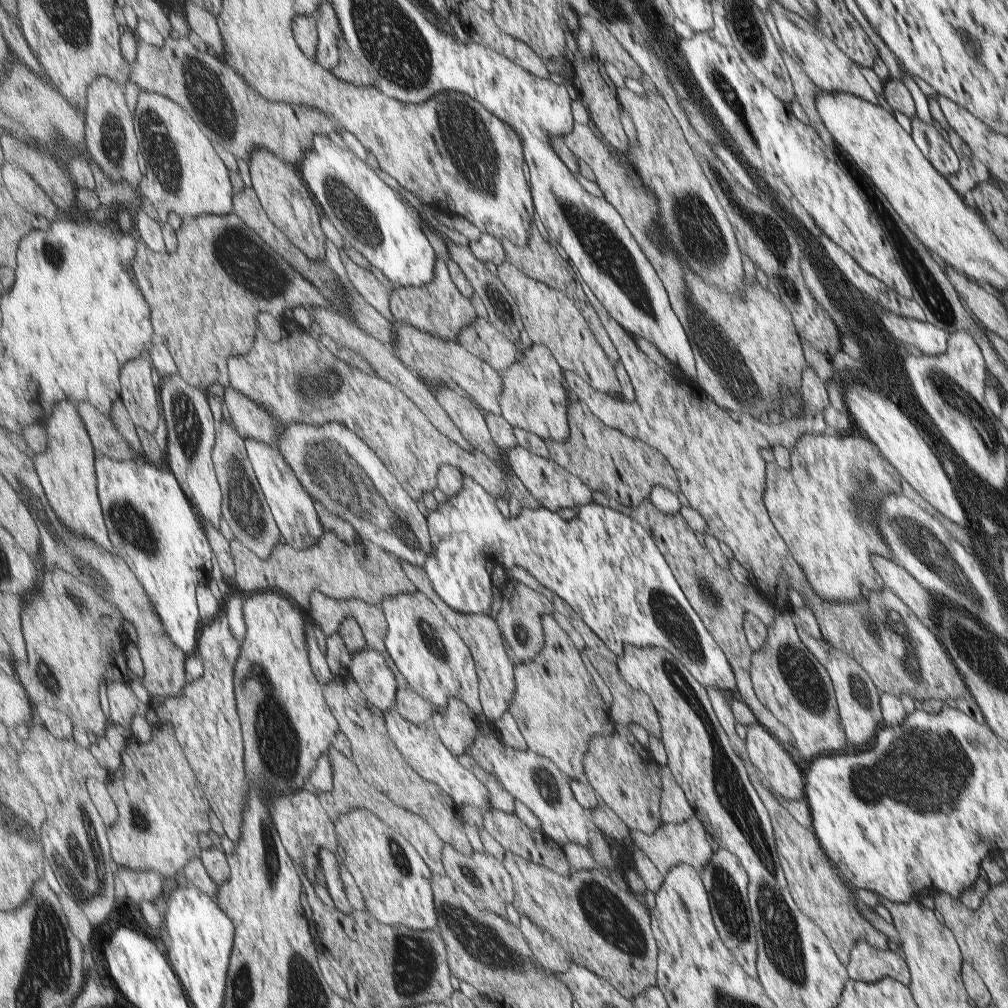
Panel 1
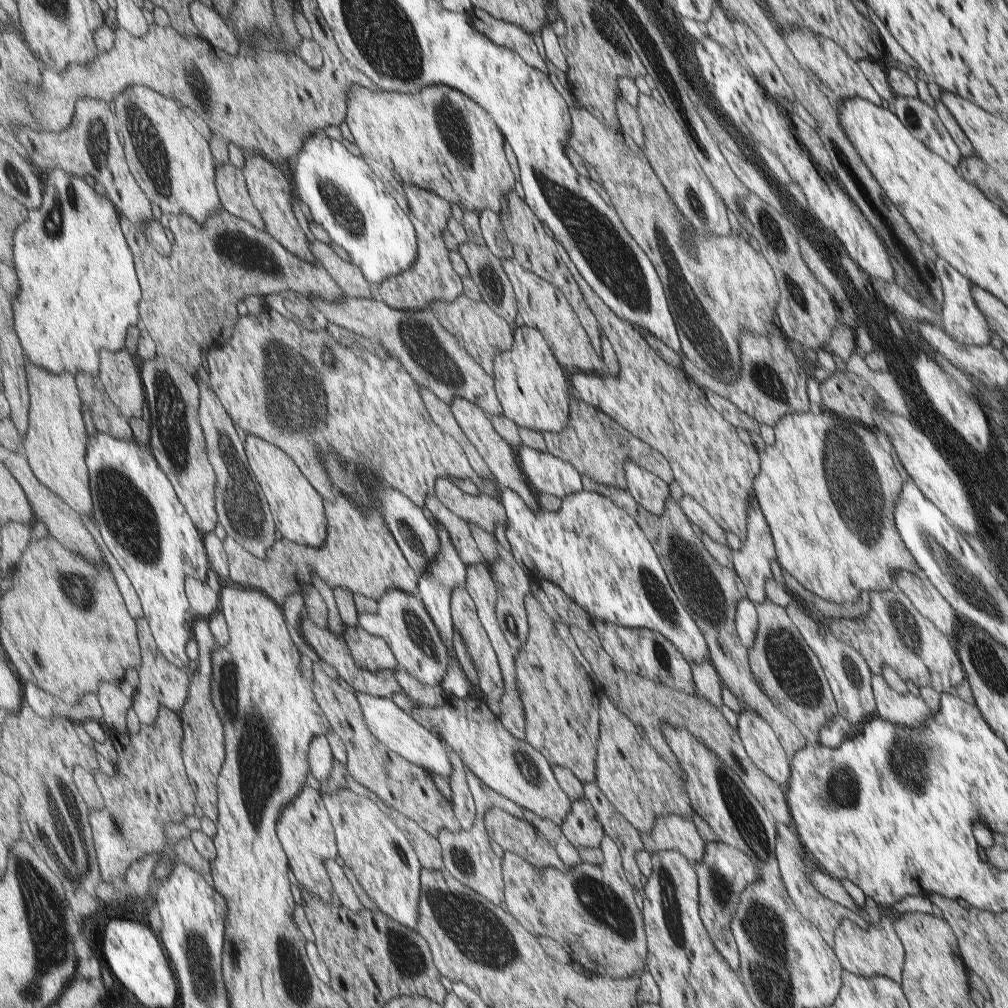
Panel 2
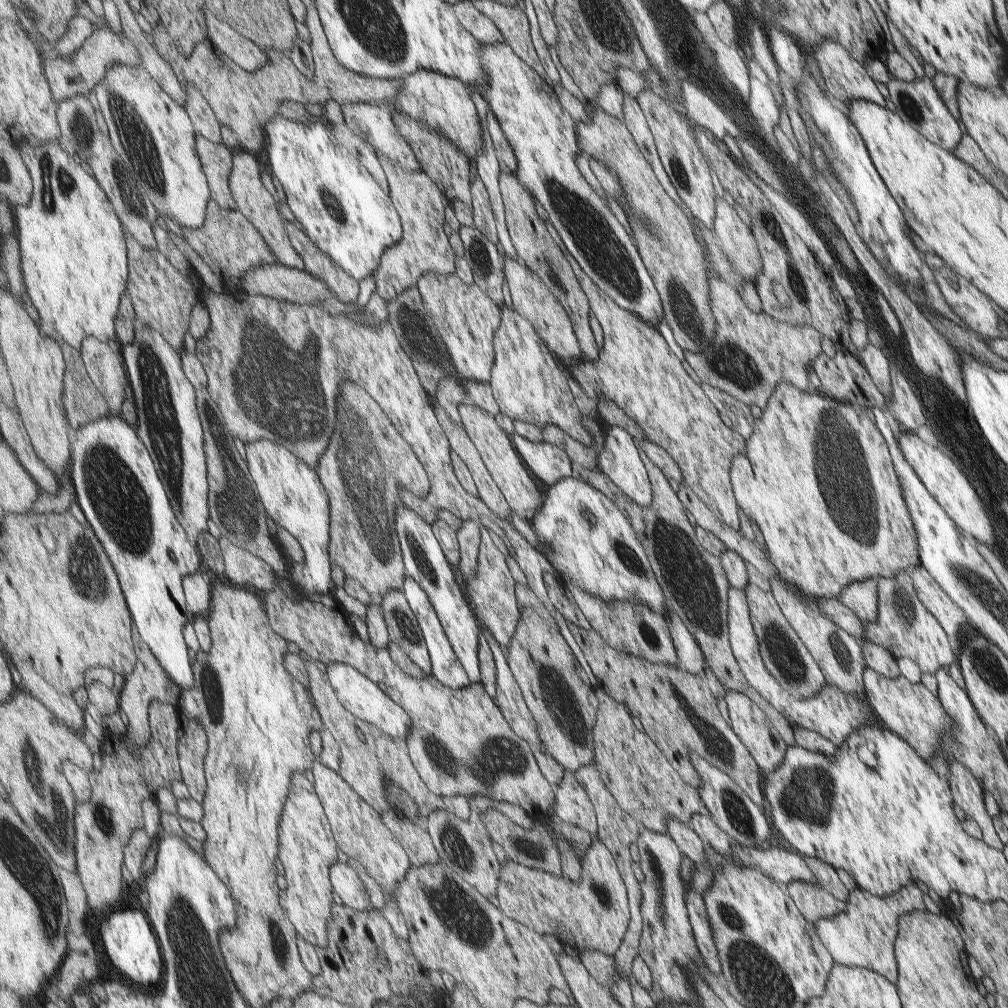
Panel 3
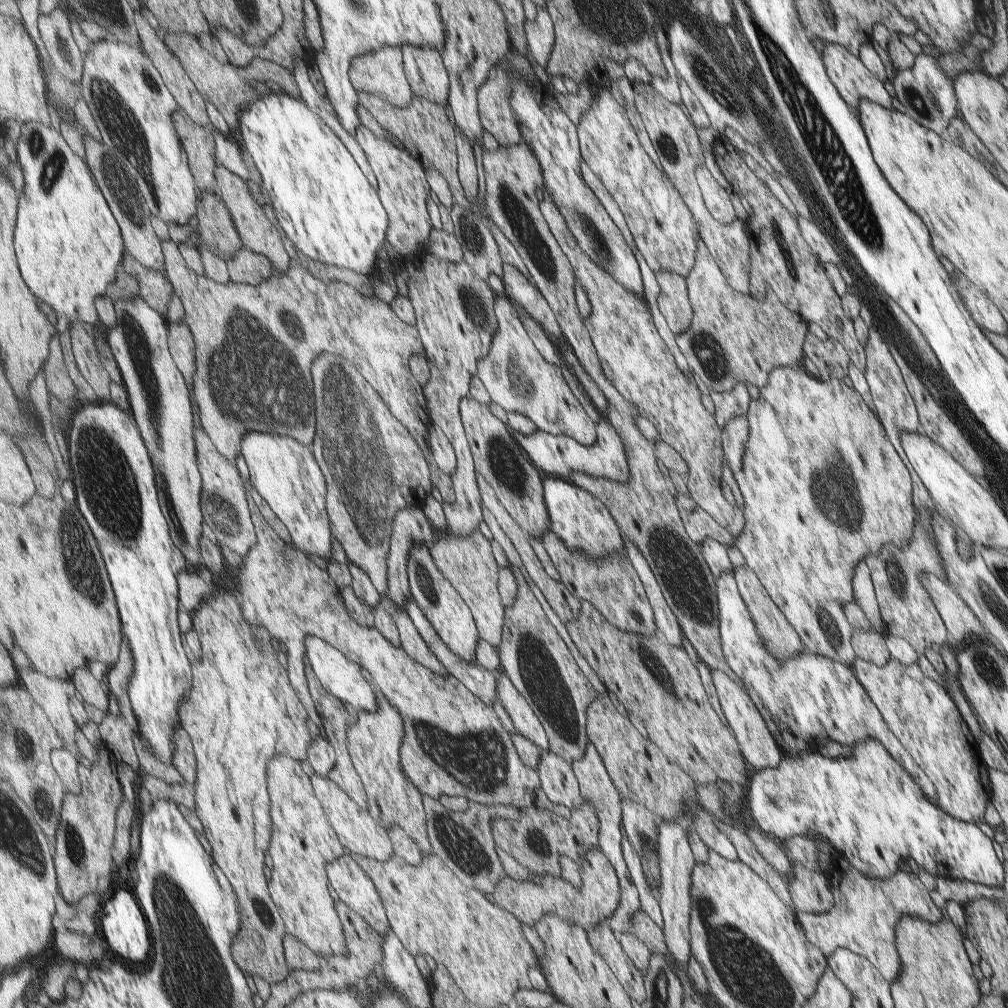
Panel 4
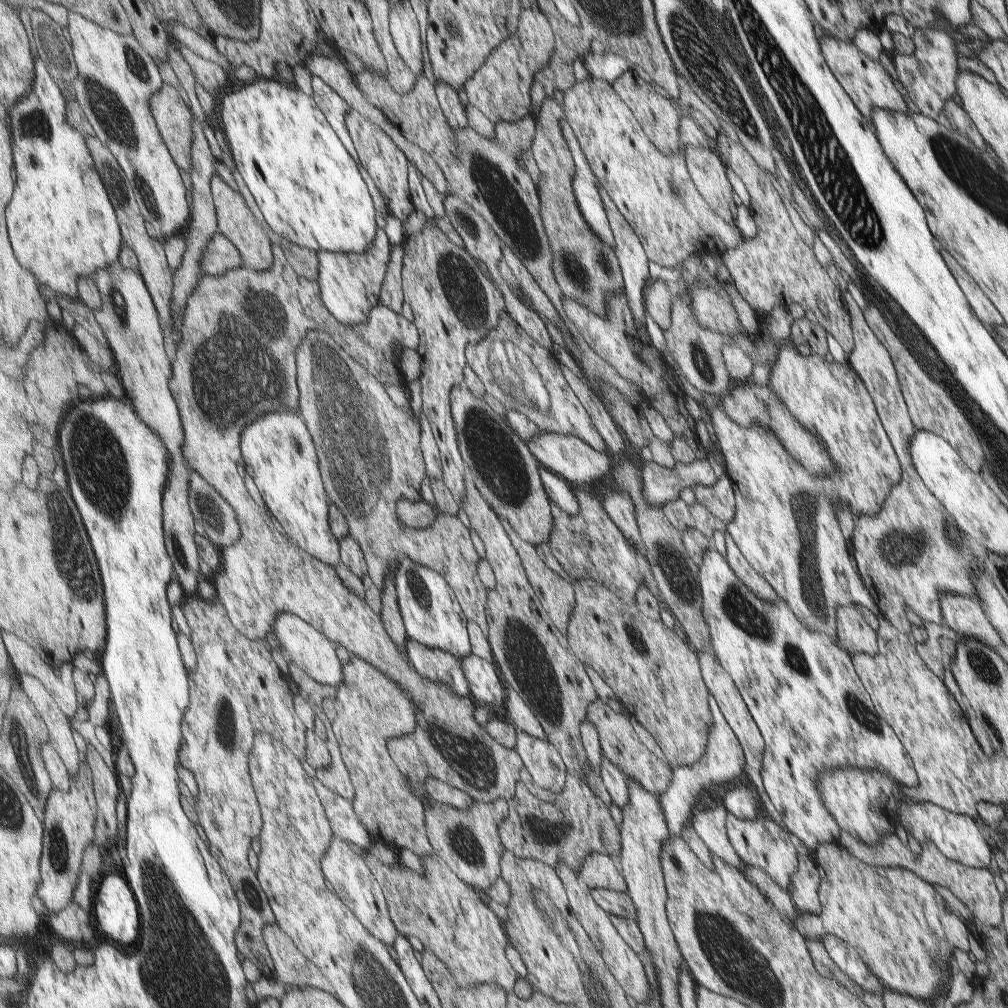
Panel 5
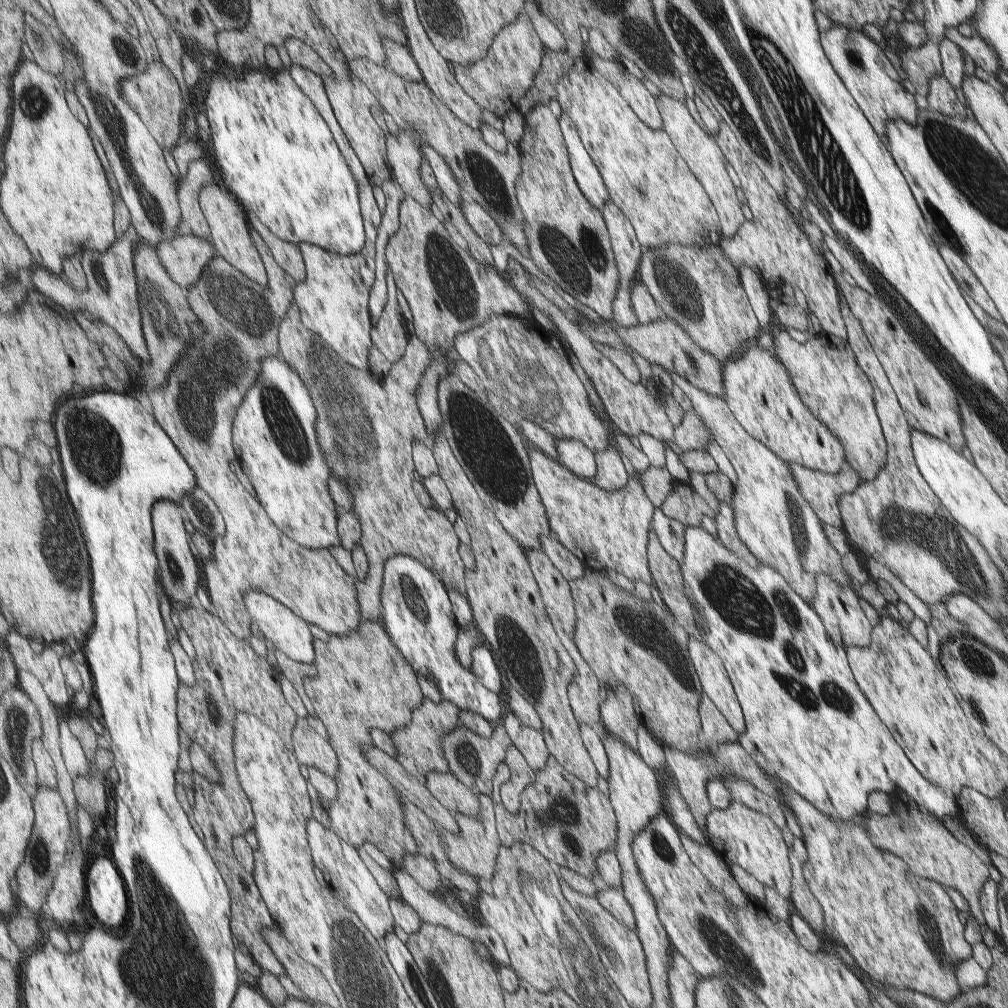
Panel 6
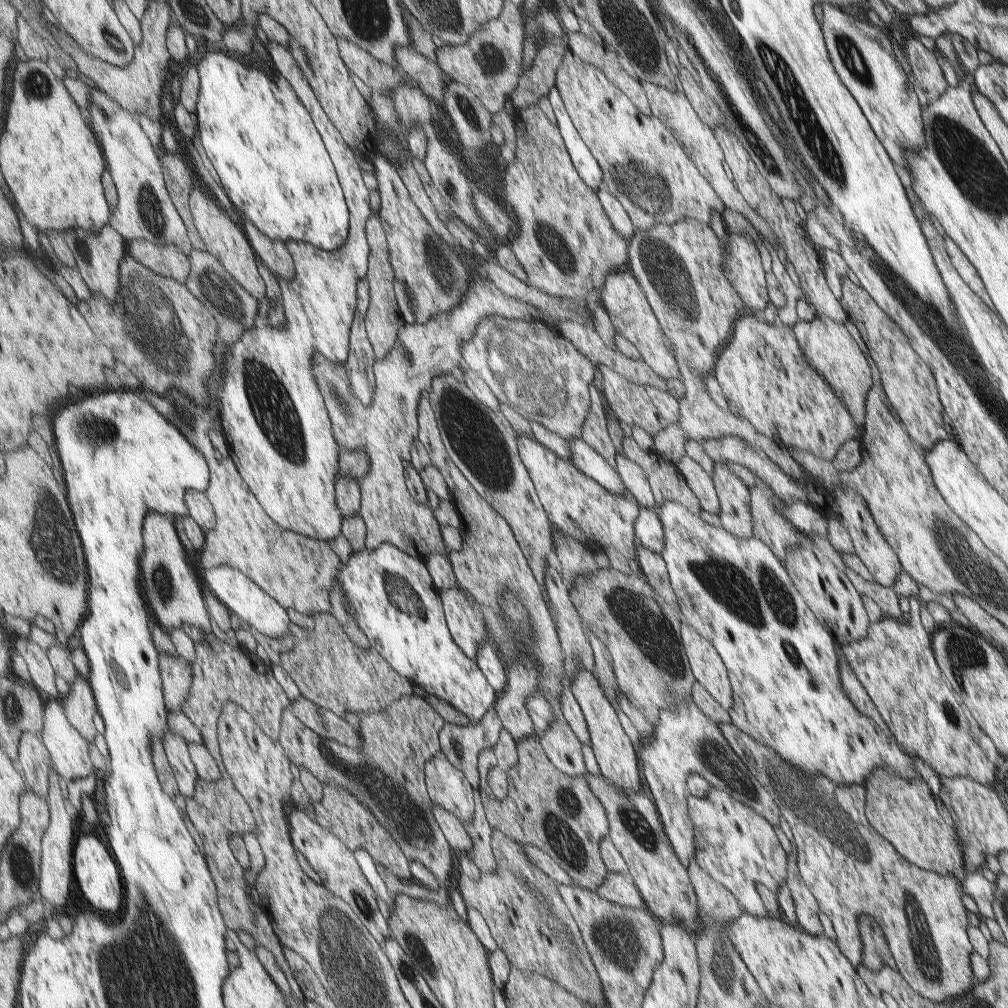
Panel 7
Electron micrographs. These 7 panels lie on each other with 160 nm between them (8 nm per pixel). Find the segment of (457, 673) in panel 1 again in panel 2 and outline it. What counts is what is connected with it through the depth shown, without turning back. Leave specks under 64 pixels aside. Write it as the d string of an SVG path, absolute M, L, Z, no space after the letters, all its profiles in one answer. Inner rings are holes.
M391 589L378 601L378 611L374 615L359 613L359 618L360 626L364 630L388 642L402 670L429 686L439 687L446 680L449 664L447 660L441 662L437 656L433 637L425 626L431 624L433 620L420 596Z

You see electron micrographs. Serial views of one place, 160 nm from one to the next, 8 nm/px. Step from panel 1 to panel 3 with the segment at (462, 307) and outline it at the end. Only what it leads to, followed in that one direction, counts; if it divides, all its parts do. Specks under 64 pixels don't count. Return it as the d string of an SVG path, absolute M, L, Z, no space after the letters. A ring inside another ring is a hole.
M375 150L375 157L382 168L391 190L391 200L399 212L403 223L403 240L383 254L378 271L374 274L376 292L387 302L400 299L402 293L418 286L419 280L427 272L435 274L456 274L455 256L450 237L445 234L447 206L452 202L437 188L437 184L422 170L405 170L403 166L395 164L389 156Z

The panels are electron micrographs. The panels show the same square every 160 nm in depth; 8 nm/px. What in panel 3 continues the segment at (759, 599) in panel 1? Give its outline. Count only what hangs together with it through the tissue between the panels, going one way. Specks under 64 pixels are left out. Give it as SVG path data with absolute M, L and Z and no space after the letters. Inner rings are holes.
M635 440L637 454L645 468L649 488L651 488L651 504L649 506L639 506L633 500L626 498L614 483L599 470L591 470L573 461L570 462L572 478L591 484L595 490L599 490L605 498L611 500L616 508L625 516L625 520L630 523L635 538L639 540L645 558L649 562L649 568L663 592L668 608L671 608L681 623L687 628L689 634L703 656L704 664L715 675L724 690L739 692L750 700L764 713L764 716L771 722L771 725L786 746L794 746L794 734L789 722L773 710L757 694L746 678L743 678L739 670L738 662L735 662L734 654L731 652L729 634L727 632L727 594L730 586L725 578L723 568L719 558L711 556L706 552L695 538L692 522L686 517L684 507L679 502L676 493L671 490L667 483L666 476L659 471L659 468L650 462L641 450L641 446Z

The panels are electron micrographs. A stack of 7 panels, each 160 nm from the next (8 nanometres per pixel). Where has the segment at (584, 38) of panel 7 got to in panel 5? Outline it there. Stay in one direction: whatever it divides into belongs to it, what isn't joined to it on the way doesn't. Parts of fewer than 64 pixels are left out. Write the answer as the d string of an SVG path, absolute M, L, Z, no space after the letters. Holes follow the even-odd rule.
M631 70L625 71L611 85L615 94L629 108L639 126L643 129L647 140L665 156L675 155L680 150L679 145L679 117L671 102L665 99L661 94L655 92L649 83L638 78Z

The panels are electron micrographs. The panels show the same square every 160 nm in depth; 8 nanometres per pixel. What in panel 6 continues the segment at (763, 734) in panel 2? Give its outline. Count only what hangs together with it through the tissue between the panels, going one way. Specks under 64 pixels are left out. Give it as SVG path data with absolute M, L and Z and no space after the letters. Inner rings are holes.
M693 636L688 637L687 654L690 671L696 674L702 693L711 700L729 727L736 734L741 734L742 712L721 660L715 652L705 646L703 640L697 640Z

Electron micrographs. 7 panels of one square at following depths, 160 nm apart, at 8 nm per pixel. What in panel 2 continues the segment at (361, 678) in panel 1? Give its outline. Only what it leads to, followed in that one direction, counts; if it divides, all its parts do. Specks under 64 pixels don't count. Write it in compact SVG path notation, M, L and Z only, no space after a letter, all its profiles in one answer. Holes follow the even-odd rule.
M345 625L343 639L347 642L347 648L349 648L357 668L362 668L370 673L397 672L401 669L388 642L368 633L361 626L353 628L353 626Z

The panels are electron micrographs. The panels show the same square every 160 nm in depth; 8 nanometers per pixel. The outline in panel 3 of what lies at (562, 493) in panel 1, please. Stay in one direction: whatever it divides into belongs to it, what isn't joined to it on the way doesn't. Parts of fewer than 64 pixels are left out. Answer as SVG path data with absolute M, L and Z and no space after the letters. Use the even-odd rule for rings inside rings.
M518 433L513 434L511 440L528 468L549 487L573 474L569 454L563 448L546 441L531 442Z

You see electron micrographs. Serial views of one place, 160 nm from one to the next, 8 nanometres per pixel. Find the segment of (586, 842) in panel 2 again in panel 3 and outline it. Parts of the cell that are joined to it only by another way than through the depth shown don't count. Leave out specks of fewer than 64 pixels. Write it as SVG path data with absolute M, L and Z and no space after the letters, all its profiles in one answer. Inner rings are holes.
M565 770L563 782L555 786L555 805L552 807L560 819L578 826L594 837L599 833L599 824L595 806L589 794L576 778L576 774Z

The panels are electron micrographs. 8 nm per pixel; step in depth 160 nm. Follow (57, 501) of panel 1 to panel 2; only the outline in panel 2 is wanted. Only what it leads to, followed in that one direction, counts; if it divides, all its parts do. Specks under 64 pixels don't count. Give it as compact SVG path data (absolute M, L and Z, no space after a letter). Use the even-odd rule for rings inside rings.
M32 363L26 364L26 371L32 409L30 429L23 440L23 452L33 472L47 488L81 516L88 516L95 523L90 468L86 461L90 434L84 421L78 382L71 373L48 373Z

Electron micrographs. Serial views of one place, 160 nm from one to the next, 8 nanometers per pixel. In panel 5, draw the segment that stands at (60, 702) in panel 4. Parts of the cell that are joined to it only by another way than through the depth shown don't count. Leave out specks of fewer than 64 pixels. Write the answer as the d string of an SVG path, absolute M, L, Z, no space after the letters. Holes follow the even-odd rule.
M19 674L17 684L29 696L29 700L47 726L47 730L49 730L48 743L59 752L61 760L65 762L65 766L69 767L70 775L79 774L77 770L81 768L84 758L80 756L80 750L76 745L75 730L72 728L71 719L63 714L51 694L36 677Z

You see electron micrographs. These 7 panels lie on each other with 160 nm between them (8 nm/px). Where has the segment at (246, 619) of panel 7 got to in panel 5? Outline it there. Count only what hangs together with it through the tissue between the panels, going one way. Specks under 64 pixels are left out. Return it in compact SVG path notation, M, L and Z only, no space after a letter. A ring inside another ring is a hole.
M281 613L273 634L277 636L287 659L293 660L323 686L337 689L346 682L346 670L339 660L336 644L322 631L315 630L311 624L307 624L301 617L293 613Z

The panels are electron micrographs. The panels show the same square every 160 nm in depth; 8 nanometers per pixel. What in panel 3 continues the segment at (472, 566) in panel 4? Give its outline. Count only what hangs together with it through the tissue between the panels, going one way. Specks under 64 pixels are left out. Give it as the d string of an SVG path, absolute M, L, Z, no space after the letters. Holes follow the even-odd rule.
M487 529L483 530L481 536L479 568L477 570L479 570L477 576L464 578L463 588L466 589L466 599L474 609L474 614L478 615L478 620L485 622L485 626L495 636L495 640L503 648L508 648L515 632L517 632L517 624L521 620L522 610L519 610L517 584L515 584L515 578L513 578L513 574L511 574L511 570L507 566L507 558L497 548L497 544L493 542L493 538L491 538L491 534L487 532Z

